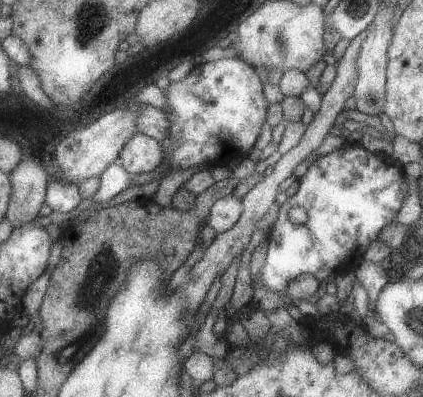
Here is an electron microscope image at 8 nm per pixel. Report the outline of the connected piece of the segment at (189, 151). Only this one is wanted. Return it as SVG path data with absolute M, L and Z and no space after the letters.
M220 58L193 67L181 80L170 82L164 96L167 99L167 110L162 110L169 121L169 133L164 142L136 132L120 150L117 162L131 176L154 170L162 163L165 156L170 155L169 167L188 168L204 165L212 169L218 165L226 165L237 157L244 157L253 147L265 122L269 103L262 94L262 82L256 71L246 62L238 58Z

